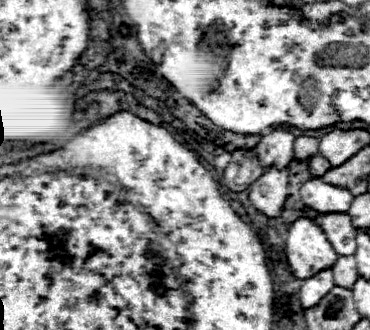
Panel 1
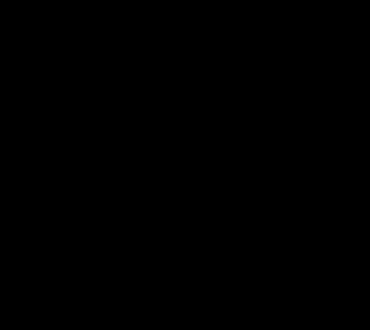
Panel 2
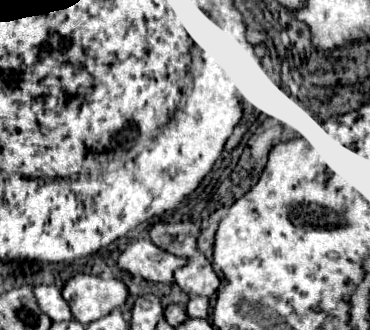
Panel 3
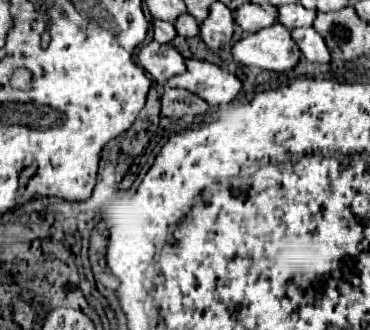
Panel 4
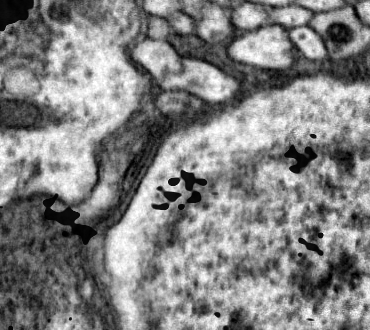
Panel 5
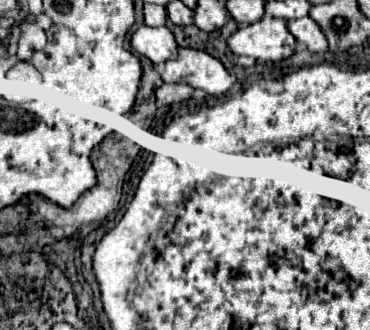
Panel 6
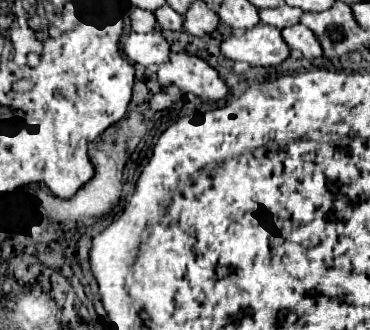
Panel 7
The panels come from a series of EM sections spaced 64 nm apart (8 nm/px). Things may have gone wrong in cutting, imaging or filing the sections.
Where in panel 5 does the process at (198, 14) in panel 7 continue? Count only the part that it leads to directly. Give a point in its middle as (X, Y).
(214, 28)

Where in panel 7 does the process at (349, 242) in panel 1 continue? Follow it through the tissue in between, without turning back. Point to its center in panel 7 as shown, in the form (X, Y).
(238, 12)

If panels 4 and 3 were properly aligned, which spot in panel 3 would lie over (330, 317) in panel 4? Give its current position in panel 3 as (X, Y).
(25, 29)

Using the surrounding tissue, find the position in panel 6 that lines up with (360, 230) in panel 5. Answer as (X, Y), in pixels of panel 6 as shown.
(357, 239)

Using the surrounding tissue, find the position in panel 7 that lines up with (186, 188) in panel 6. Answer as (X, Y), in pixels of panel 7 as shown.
(189, 181)

